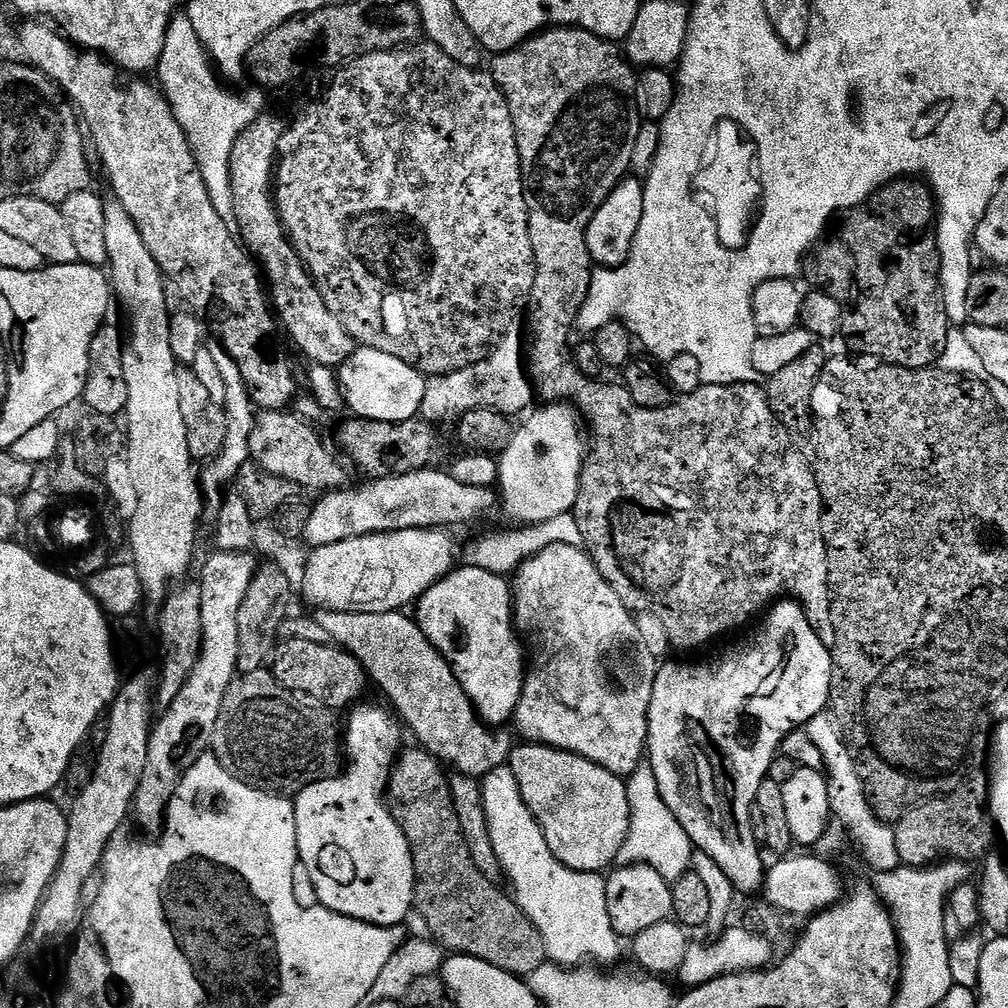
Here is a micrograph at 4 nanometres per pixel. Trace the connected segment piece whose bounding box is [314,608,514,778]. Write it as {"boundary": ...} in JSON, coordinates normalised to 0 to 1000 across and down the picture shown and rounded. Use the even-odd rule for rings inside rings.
{"boundary":[[[318,603],[313,608],[312,614],[315,617],[315,621],[319,621],[327,629],[327,633],[332,637],[336,642],[343,644],[345,648],[348,649],[351,653],[355,653],[355,657],[361,662],[361,666],[365,668],[366,676],[370,680],[373,679],[378,683],[379,686],[385,689],[384,697],[388,699],[391,703],[394,711],[403,719],[404,725],[405,722],[414,730],[416,741],[420,742],[422,746],[426,746],[428,750],[432,750],[434,754],[437,755],[438,759],[443,760],[445,763],[451,764],[455,769],[458,770],[471,770],[473,772],[479,772],[486,769],[490,764],[501,761],[505,757],[508,743],[510,741],[510,735],[508,735],[509,727],[504,724],[489,724],[485,719],[481,718],[477,714],[476,709],[473,708],[472,702],[466,696],[466,692],[462,688],[462,685],[458,685],[458,681],[454,677],[454,673],[450,669],[448,660],[442,657],[442,653],[434,645],[429,638],[423,633],[423,629],[417,624],[416,619],[413,618],[412,614],[408,610],[402,609],[400,606],[395,607],[384,607],[383,609],[363,609],[362,607],[332,607],[326,603]]]}

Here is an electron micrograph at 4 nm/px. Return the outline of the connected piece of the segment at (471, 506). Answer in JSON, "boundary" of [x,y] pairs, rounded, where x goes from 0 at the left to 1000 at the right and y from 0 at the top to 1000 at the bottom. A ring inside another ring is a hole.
{"boundary":[[[426,462],[398,472],[384,472],[378,476],[361,478],[358,484],[342,482],[331,488],[320,489],[317,497],[310,500],[308,519],[304,522],[301,535],[308,538],[310,544],[327,542],[331,538],[339,538],[348,532],[366,532],[372,528],[394,528],[408,524],[439,524],[451,525],[451,520],[464,520],[475,512],[480,512],[488,503],[493,503],[494,492],[488,484],[475,484],[474,482],[458,482],[454,474],[448,472],[447,467],[433,468],[432,463]]]}

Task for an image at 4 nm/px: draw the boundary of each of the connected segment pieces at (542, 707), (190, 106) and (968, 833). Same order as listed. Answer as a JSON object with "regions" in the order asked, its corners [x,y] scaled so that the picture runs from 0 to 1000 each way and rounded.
{"regions":[[[[542,542],[542,546],[516,560],[507,572],[506,582],[512,626],[522,636],[526,648],[518,692],[510,711],[511,725],[516,725],[521,735],[567,746],[616,772],[626,770],[641,750],[643,705],[653,662],[653,653],[637,637],[628,608],[609,589],[605,577],[597,573],[578,543]]],[[[185,14],[172,16],[171,27],[167,29],[167,39],[173,43],[159,58],[158,86],[167,96],[171,112],[177,117],[181,129],[190,141],[194,152],[194,164],[198,166],[210,202],[217,206],[221,214],[229,215],[231,208],[228,157],[232,141],[263,110],[262,99],[257,95],[257,90],[248,92],[246,99],[241,99],[238,95],[229,95],[217,83],[219,80],[212,70],[211,61],[202,51],[202,46],[195,38],[192,26]]],[[[976,777],[970,779],[969,782],[960,781],[953,780],[947,786],[938,786],[935,790],[926,790],[908,798],[895,813],[888,814],[887,822],[894,858],[901,858],[904,861],[920,861],[938,851],[957,855],[972,855],[980,846],[985,844],[984,836],[989,836],[990,822],[982,805],[981,779]]]]}

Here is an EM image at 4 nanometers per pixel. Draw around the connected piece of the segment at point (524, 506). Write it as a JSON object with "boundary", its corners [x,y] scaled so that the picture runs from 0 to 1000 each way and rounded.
{"boundary":[[[552,399],[547,403],[536,404],[540,405],[533,404],[523,414],[525,417],[509,428],[508,437],[494,452],[494,488],[498,493],[498,504],[500,500],[505,514],[513,516],[511,519],[516,522],[542,518],[546,514],[554,514],[554,510],[567,508],[575,489],[575,471],[579,465],[581,451],[581,433],[577,428],[576,414],[563,399]]]}

